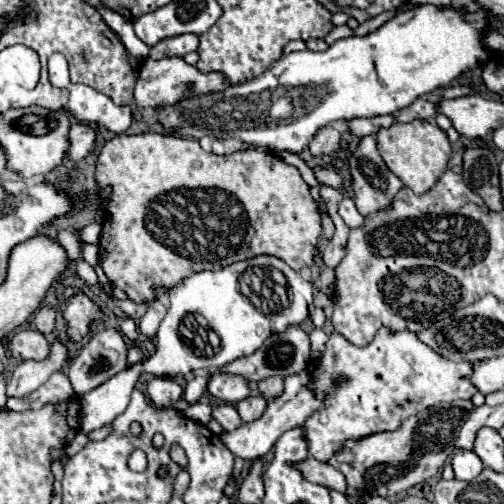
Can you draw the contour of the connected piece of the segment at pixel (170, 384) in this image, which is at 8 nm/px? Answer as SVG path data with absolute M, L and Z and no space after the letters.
M153 378L147 384L147 394L157 408L171 408L183 396L183 388L171 378Z

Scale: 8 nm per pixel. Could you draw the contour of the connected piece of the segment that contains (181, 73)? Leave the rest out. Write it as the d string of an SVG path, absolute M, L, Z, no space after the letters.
M163 58L163 60L145 60L139 66L139 76L134 87L134 99L141 108L157 108L157 106L173 106L181 98L223 90L227 84L221 74L203 74L195 66L189 66L183 58Z

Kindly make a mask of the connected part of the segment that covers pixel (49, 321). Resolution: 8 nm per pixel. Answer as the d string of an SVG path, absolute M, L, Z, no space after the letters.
M43 306L35 312L35 326L41 334L49 334L55 328L55 308Z

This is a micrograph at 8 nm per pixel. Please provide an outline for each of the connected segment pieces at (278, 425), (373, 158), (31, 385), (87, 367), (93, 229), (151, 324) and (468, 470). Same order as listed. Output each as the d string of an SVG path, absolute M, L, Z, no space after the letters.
M303 370L299 374L293 374L293 376L287 376L285 378L285 392L283 392L283 396L271 400L267 404L265 414L259 420L249 422L249 424L243 424L235 432L221 432L219 438L233 452L233 456L241 458L243 462L249 462L251 464L251 462L263 458L275 446L275 442L279 440L279 436L283 432L291 430L291 428L297 428L297 426L303 426L303 422L319 408L321 402L307 388L307 384L309 384L309 372L307 370Z
M365 136L357 150L347 158L347 164L349 164L349 170L351 170L351 176L353 176L353 192L355 192L355 206L359 208L359 212L363 216L367 214L373 214L373 212L379 212L379 210L385 210L391 206L391 200L395 200L395 194L405 186L383 162L383 158L379 156L377 152L377 144L371 136Z
M57 340L51 344L51 356L45 360L23 360L15 370L13 376L7 380L7 396L23 398L31 394L35 388L45 384L51 374L59 372L67 358L67 348Z
M101 330L89 338L69 366L69 380L77 396L97 388L127 368L127 344L115 330Z
M89 224L87 228L83 228L83 230L79 232L79 238L81 238L83 242L99 244L99 234L101 234L101 228L99 228L99 224Z
M155 300L153 304L149 304L145 316L143 316L141 322L139 322L139 332L141 332L143 336L147 336L147 338L153 338L153 336L157 334L157 328L159 328L159 324L161 324L165 312L167 312L167 310L165 310L165 306L163 306L159 300Z
M457 450L453 454L453 460L451 460L451 466L453 466L453 472L455 472L455 478L457 480L473 480L475 476L479 476L479 472L483 470L483 462L475 456L475 452L471 450Z

